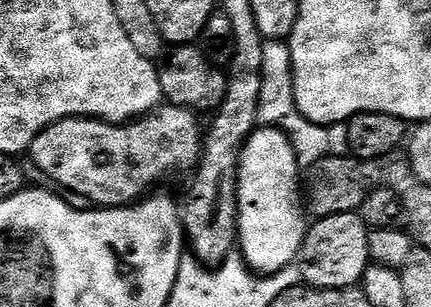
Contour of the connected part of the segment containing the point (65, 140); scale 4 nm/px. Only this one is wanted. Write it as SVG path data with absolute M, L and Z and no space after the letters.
M160 106L153 114L140 116L134 122L112 122L93 116L70 116L50 124L44 132L35 135L29 149L29 157L47 176L65 184L75 192L88 196L95 206L127 206L139 202L154 184L159 184L170 172L187 172L198 169L205 151L205 136L192 109Z

